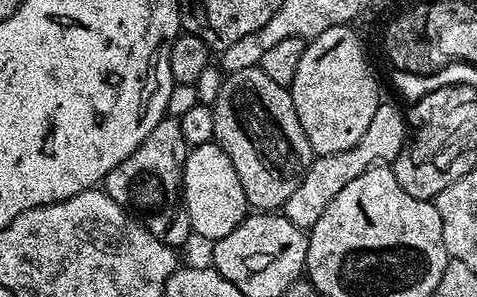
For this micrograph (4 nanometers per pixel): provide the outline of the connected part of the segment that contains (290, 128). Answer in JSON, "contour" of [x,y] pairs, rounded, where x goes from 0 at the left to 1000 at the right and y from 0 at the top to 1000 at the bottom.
{"contour":[[[539,226],[514,232],[512,239],[495,239],[493,246],[480,249],[480,256],[468,269],[444,364],[449,397],[453,401],[449,475],[465,498],[470,522],[478,522],[478,535],[486,535],[486,562],[495,562],[495,589],[503,589],[503,630],[512,630],[518,694],[532,710],[589,707],[600,687],[604,657],[612,657],[612,643],[621,643],[621,630],[629,630],[629,603],[637,603],[646,562],[656,549],[662,525],[658,498],[646,481],[646,455],[637,455],[637,428],[629,428],[629,401],[621,387],[621,360],[612,347],[612,320],[608,316],[606,296],[587,279],[577,279],[570,266],[562,266],[562,253],[553,253],[553,239]]]}

